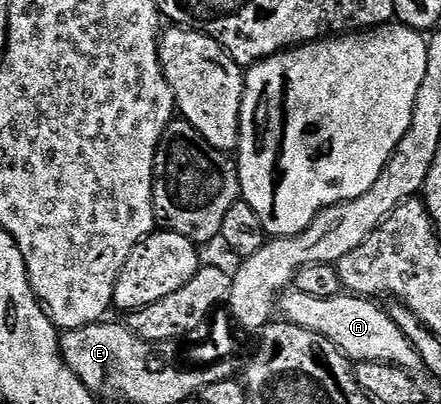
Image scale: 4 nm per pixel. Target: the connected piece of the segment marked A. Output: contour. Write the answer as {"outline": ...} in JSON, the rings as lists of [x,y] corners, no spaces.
{"outline":[[[288,290],[278,301],[279,311],[284,311],[283,319],[294,326],[302,326],[314,334],[322,334],[339,352],[344,353],[349,361],[382,362],[393,364],[406,370],[417,378],[425,375],[422,358],[418,358],[418,350],[410,346],[410,338],[394,326],[394,320],[388,312],[379,308],[377,301],[355,294],[341,294],[334,298],[309,298],[307,294],[295,290]]]}

